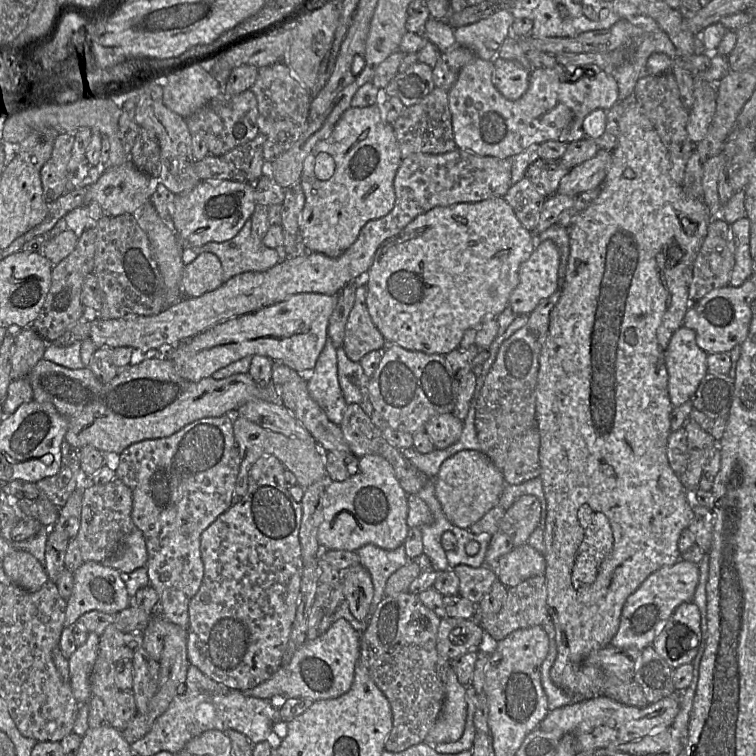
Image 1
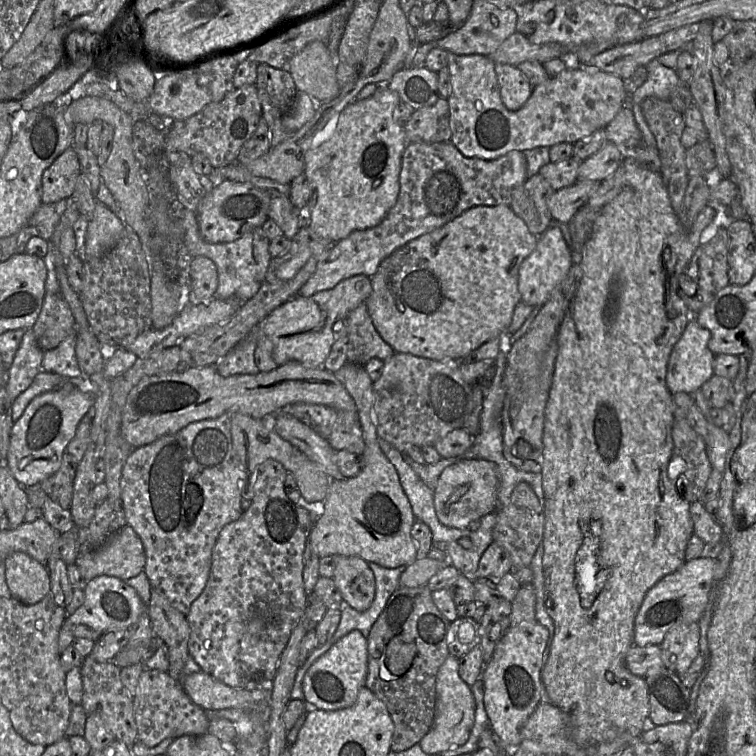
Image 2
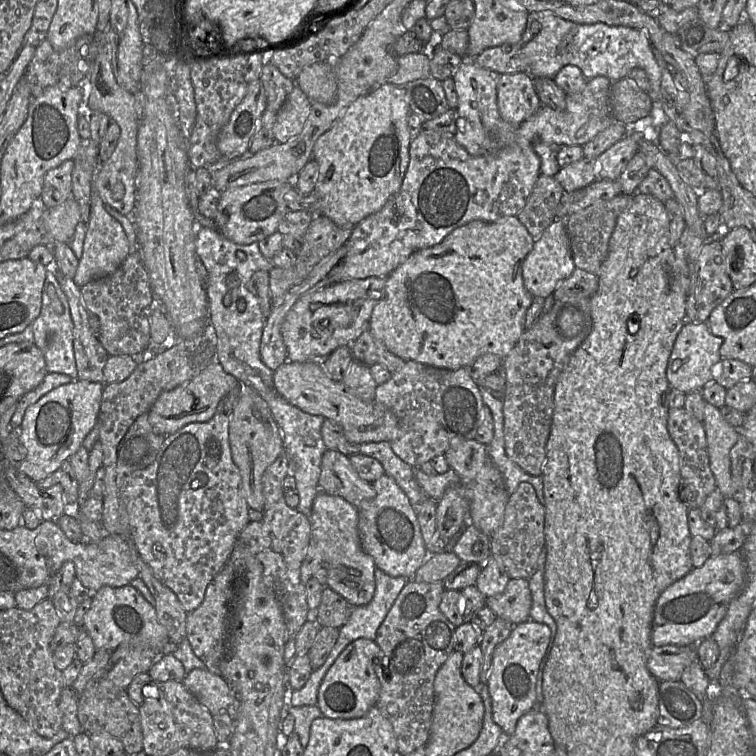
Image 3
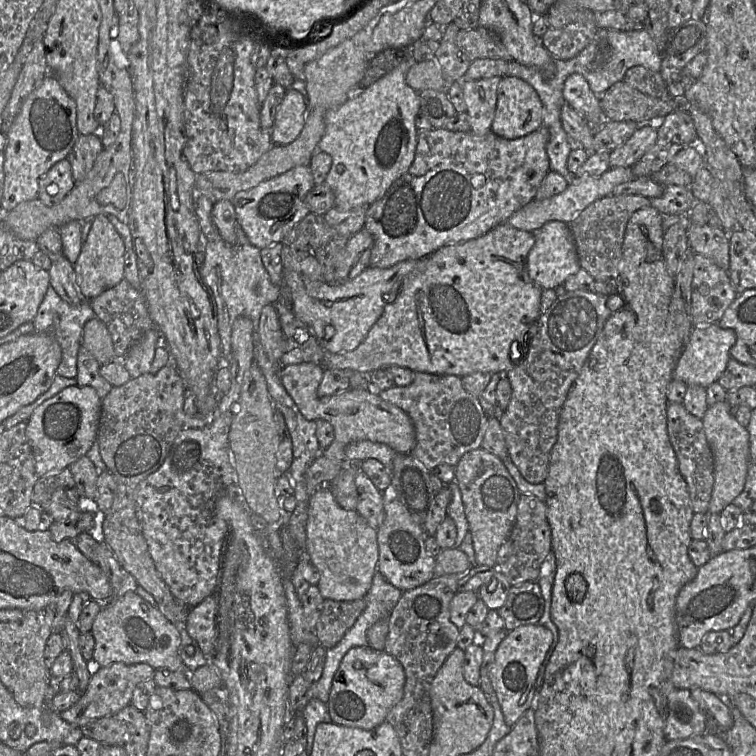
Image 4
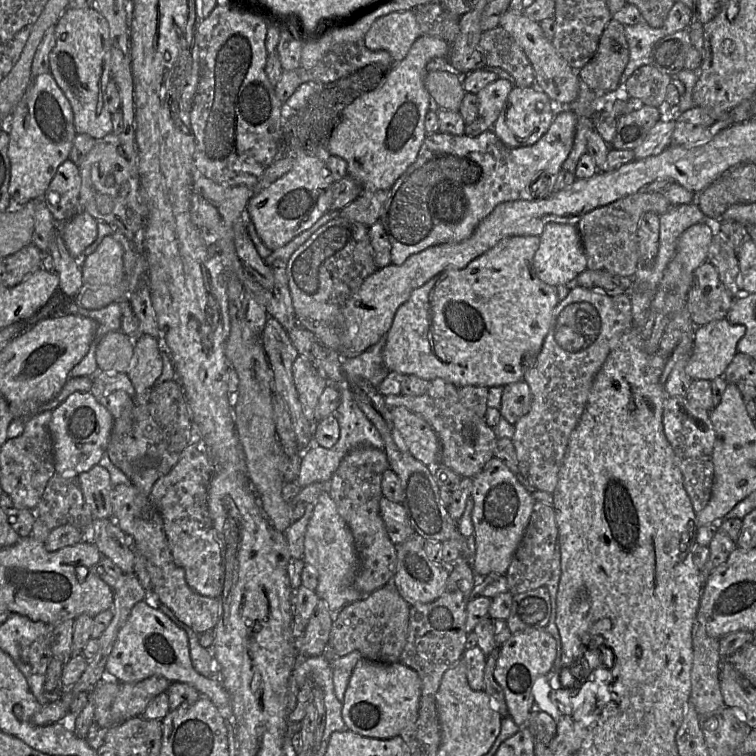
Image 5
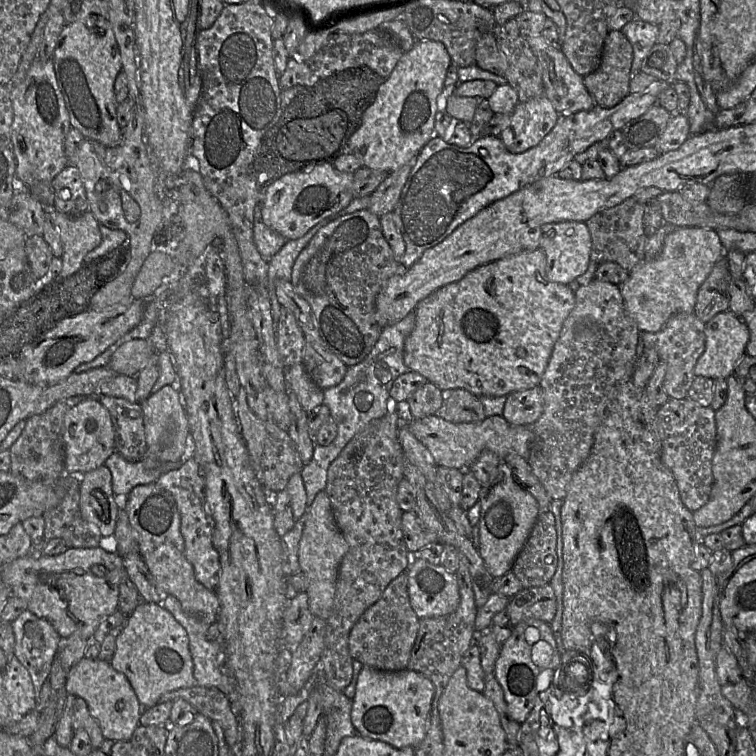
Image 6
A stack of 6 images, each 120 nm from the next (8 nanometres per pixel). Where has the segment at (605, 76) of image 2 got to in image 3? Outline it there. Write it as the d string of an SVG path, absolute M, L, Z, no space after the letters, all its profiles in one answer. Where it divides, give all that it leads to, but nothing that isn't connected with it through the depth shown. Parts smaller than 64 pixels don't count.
M464 57L453 75L458 96L454 138L472 156L494 153L510 144L542 142L558 146L583 146L615 121L610 107L610 90L613 83L605 76L597 76L587 81L581 93L566 95L565 109L555 110L541 105L529 119L519 125L512 125L501 118L498 110L497 83L500 76Z

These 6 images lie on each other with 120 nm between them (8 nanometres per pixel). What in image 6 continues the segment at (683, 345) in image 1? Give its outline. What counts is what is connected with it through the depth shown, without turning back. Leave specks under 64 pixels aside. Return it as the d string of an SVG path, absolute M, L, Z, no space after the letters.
M731 310L716 314L705 324L706 347L694 367L694 374L727 379L734 375L737 363L746 355L748 327Z

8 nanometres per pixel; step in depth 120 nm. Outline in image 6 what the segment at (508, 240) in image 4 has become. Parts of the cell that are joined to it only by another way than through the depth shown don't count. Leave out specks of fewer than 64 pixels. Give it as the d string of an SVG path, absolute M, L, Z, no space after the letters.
M541 248L533 251L522 251L480 266L467 273L461 280L443 286L421 300L414 310L416 317L414 329L404 343L403 359L405 365L410 369L409 372L416 372L422 375L428 382L434 384L442 392L464 389L478 397L507 397L513 392L539 386L541 377L547 368L554 345L559 338L563 323L575 306L574 290L565 284L548 280L546 275L546 262L546 256Z

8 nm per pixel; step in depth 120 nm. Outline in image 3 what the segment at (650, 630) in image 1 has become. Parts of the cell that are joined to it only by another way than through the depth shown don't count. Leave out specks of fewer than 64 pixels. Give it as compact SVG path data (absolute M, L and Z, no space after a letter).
M740 551L732 553L721 554L717 556L710 556L706 562L700 567L693 567L693 569L680 580L671 584L667 587L658 597L653 615L652 630L651 630L651 641L654 646L663 646L673 644L677 646L696 646L701 640L711 637L718 624L723 620L727 614L728 605L730 602L742 591L746 582L746 565L743 555Z

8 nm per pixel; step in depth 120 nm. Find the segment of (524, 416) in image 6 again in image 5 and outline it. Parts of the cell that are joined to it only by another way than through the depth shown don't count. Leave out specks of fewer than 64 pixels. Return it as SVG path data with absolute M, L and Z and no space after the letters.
M525 381L508 384L503 387L500 412L510 424L514 425L531 409L532 396Z

